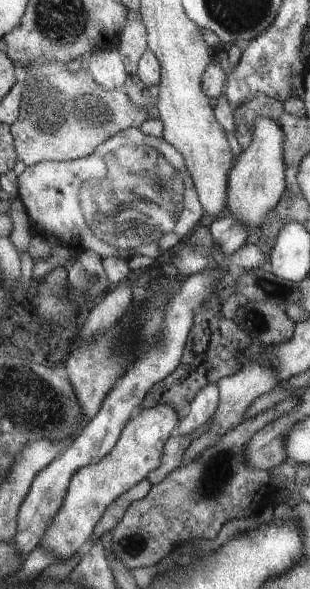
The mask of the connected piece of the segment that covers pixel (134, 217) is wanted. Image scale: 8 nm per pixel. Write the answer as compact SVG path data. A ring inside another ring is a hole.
M135 127L117 133L115 137L105 141L92 155L70 161L43 161L36 165L30 165L19 178L21 181L21 196L28 206L31 220L34 223L35 234L42 234L48 239L52 235L58 236L72 249L89 249L102 258L114 256L129 260L135 254L141 253L143 256L159 261L160 256L170 251L193 229L197 228L202 220L205 220L203 206L199 202L199 194L195 190L195 182L187 170L186 160L183 155L174 146L166 142L163 137L144 135L139 128Z

